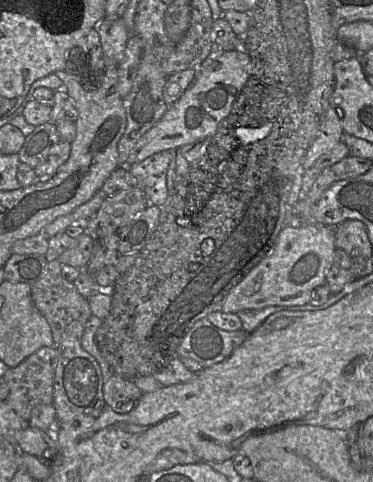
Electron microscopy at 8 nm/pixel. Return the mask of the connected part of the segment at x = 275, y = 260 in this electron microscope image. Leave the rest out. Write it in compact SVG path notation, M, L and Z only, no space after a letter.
M323 224L286 225L280 231L272 251L229 291L221 310L237 314L268 306L308 304L313 289L326 282L326 273L332 265L335 251L334 227Z

